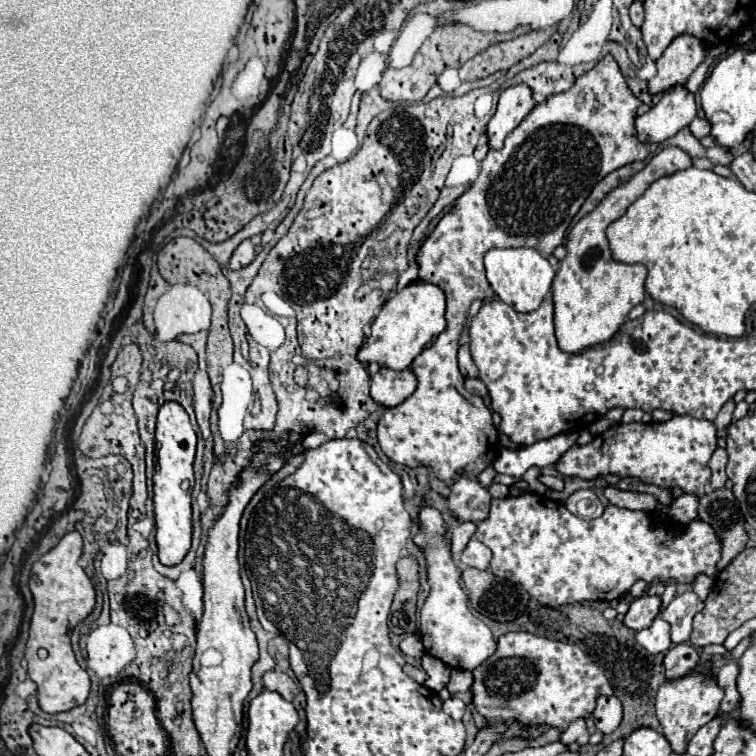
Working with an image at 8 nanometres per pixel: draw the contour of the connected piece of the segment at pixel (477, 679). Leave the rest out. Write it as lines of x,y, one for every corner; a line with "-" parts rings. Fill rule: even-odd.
510,632
498,638
498,650
474,672
474,704
488,720
518,720
522,724
550,724
566,730
576,718
594,712
596,696
612,694
604,672
576,644
540,638
528,632

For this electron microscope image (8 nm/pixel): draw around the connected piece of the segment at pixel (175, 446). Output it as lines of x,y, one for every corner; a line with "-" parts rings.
166,402
158,412
156,424
156,458
158,472
154,474
154,516
156,516
156,544
158,558
164,566
176,566
190,550
192,538
192,508
190,486
194,482
194,454
196,432
190,424
186,410
176,402

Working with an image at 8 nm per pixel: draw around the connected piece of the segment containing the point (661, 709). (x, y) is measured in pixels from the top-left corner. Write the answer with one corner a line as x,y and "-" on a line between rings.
712,662
698,664
690,674
676,678
676,680
666,680
660,686
660,690
656,694
656,716
662,724
664,736
674,752
678,752
678,754
686,752
686,744
692,740
692,736
704,724
708,724
712,718
718,716
722,698
724,698
724,690
718,686

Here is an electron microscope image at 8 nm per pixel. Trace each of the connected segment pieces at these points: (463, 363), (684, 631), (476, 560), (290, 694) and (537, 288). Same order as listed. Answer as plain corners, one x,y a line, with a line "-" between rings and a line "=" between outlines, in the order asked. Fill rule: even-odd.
464,344
460,346
460,352
458,352
458,364
460,364
460,372
462,376
468,376
468,378
476,378
478,376
478,368
470,356
470,346
=
692,592
676,594
674,600
664,608
662,618
672,626
672,642
682,644
688,642
692,632
692,618
704,608
704,602
=
472,538
466,546
466,550
462,552
462,566
472,566
472,568
478,568
478,570
486,570
488,564
490,564
490,558
492,558
492,552
488,546
484,546
482,542
478,542
476,538
=
270,670
270,672
264,674
264,686
268,690
278,692
286,700
294,700
294,696
298,692
298,686
294,684
294,680
288,674
278,672
278,670
=
492,248
484,256
486,276
496,296
518,312
532,312
550,292
554,270
548,260
534,248

